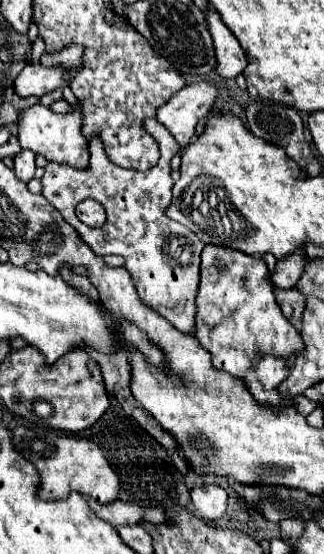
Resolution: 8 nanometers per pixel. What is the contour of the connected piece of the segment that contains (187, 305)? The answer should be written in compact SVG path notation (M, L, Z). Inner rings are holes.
M157 119L145 121L145 129L149 129L149 135L155 137L161 151L157 165L149 169L149 173L121 169L119 165L113 165L113 161L105 157L105 147L101 145L101 141L93 137L93 141L89 141L91 161L85 169L73 169L71 165L57 165L55 161L47 161L45 175L41 177L41 193L63 215L63 219L71 227L75 227L79 237L91 247L95 255L115 253L125 259L125 269L129 271L143 305L157 311L179 331L193 333L195 293L199 285L201 263L199 255L205 243L193 231L185 229L185 225L165 217L163 213L171 201L173 187L173 181L169 177L169 161L173 155L179 153L179 143ZM85 199L95 199L103 205L107 213L107 221L103 227L87 227L75 215L77 203Z

